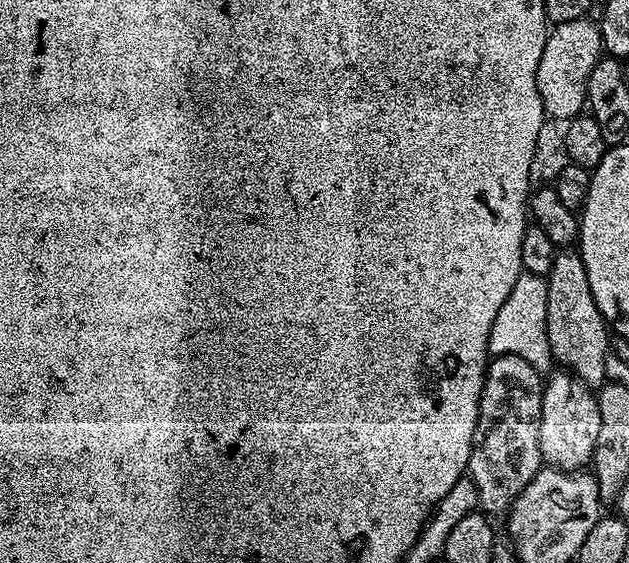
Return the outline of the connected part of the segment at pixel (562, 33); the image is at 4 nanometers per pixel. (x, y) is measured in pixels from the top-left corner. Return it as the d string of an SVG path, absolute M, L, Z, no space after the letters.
M588 18L557 23L548 33L544 52L537 64L536 86L540 92L542 107L549 119L567 122L579 117L585 106L587 81L592 68L598 63L602 49L602 33L599 25Z

